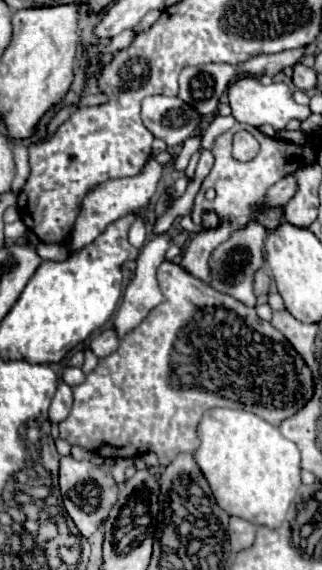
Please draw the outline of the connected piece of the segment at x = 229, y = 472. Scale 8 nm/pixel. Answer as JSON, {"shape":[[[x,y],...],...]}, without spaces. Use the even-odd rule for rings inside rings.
{"shape":[[[212,408],[204,412],[198,424],[198,438],[200,446],[194,452],[194,460],[220,508],[230,516],[252,520],[258,526],[280,528],[302,484],[296,444],[286,440],[276,426],[260,416],[234,408]]]}

